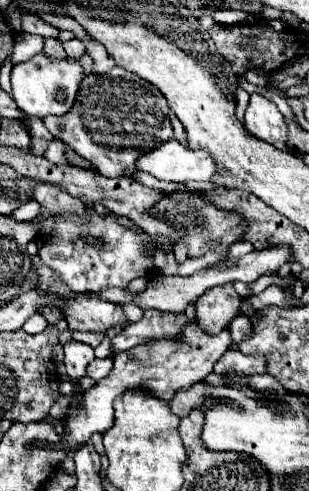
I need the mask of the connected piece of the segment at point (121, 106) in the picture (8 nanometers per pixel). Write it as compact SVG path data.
M115 66L113 74L93 76L93 86L83 82L79 92L69 114L49 116L43 122L55 138L85 158L101 176L121 178L125 170L135 170L135 158L139 158L139 154L153 150L173 136L167 100L137 74Z

